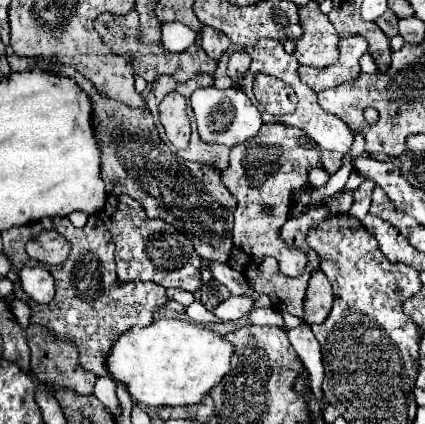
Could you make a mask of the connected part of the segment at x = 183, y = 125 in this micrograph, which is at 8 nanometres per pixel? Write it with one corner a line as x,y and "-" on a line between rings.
173,91
159,105
159,117
161,117
161,125
165,127
165,135
177,149
185,149
191,135
185,103
187,103
185,97

